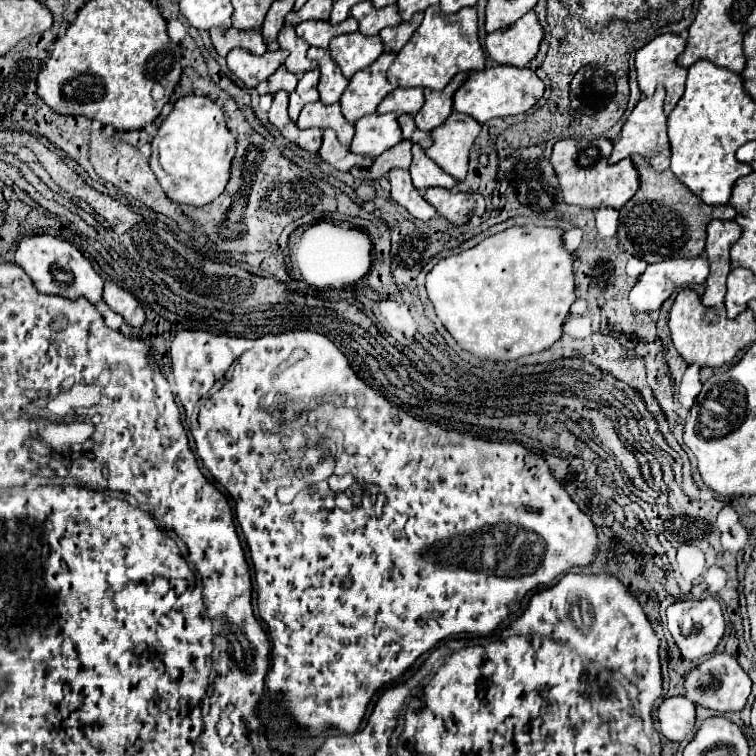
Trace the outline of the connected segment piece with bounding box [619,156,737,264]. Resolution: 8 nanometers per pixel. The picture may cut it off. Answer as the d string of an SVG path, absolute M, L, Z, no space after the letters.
M641 156L631 158L639 176L641 176L641 186L637 194L621 208L621 218L619 218L619 238L623 248L637 256L643 258L649 264L667 260L667 258L693 258L701 256L705 250L705 226L711 218L725 220L723 216L733 216L735 218L735 208L731 204L723 206L707 206L703 204L693 192L677 180L677 176L671 170L657 172L645 162Z

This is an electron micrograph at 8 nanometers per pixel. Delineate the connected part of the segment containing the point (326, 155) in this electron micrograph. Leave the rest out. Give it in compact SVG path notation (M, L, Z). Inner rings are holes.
M329 128L323 132L323 146L319 150L319 156L341 172L349 172L353 166L363 166L363 160L365 160L365 156L353 154L347 146L341 146L341 142L337 140L337 134Z

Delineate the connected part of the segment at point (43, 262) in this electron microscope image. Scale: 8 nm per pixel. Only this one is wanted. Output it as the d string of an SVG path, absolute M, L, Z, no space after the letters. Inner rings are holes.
M31 234L23 236L17 242L15 262L31 276L35 288L41 294L59 294L65 298L79 298L85 296L89 302L97 304L103 298L103 280L93 270L91 262L67 240L59 240L51 234Z

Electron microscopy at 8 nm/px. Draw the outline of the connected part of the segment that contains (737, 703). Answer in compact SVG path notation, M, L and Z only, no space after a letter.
M717 652L717 654L711 654L709 658L705 658L699 666L695 666L691 672L685 674L685 684L683 686L685 686L685 692L687 692L685 696L693 704L715 710L719 714L743 710L743 706L745 706L745 702L751 694L751 678L739 666L737 658L733 658L727 652Z

